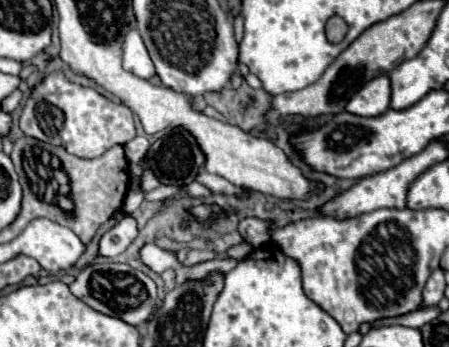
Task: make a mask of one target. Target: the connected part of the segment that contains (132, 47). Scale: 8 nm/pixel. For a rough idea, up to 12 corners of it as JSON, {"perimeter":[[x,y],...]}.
{"perimeter":[[136,29],[124,37],[124,69],[150,79],[154,63]]}

